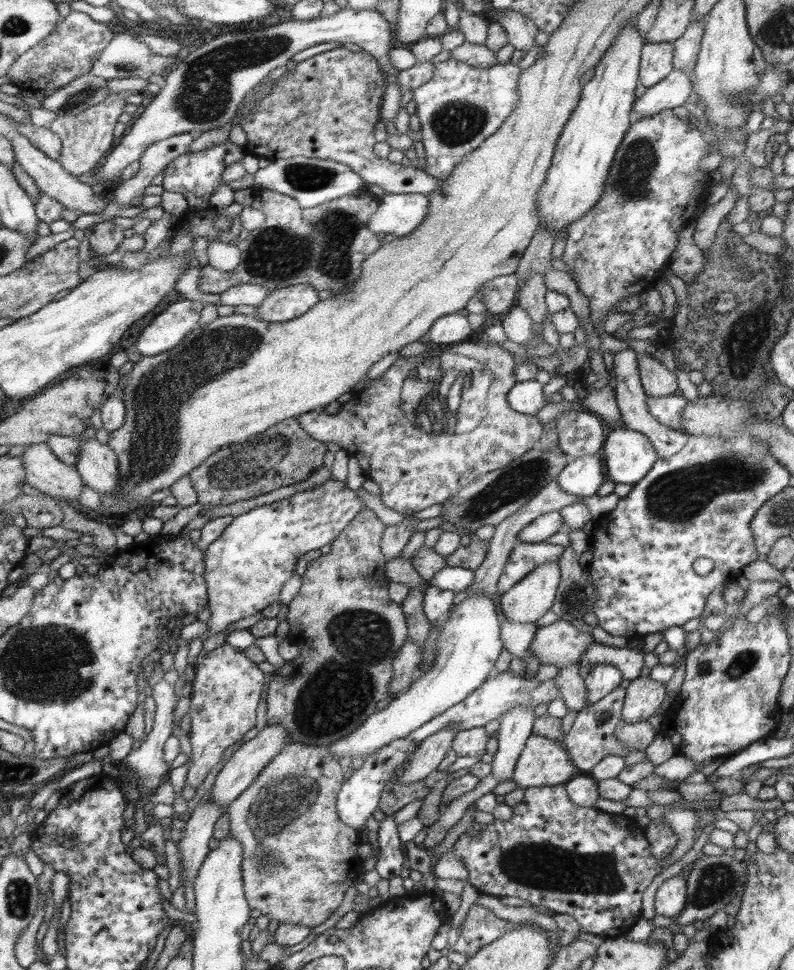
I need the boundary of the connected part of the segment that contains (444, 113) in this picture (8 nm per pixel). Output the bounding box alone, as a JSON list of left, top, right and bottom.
[412,58,521,180]

